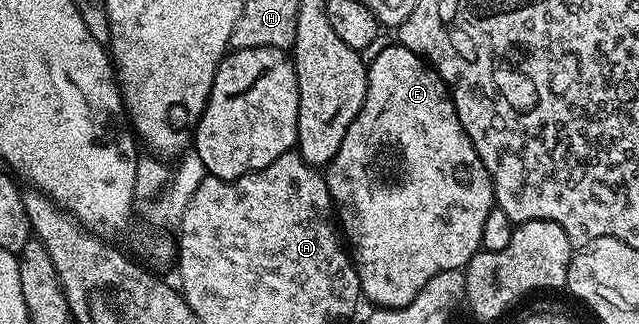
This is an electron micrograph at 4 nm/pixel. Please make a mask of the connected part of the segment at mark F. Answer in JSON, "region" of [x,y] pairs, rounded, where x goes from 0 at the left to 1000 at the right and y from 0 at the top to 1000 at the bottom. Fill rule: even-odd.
{"region":[[[610,142],[596,157],[596,167],[585,179],[574,216],[574,287],[571,290],[571,315],[565,327],[565,340],[559,352],[559,364],[552,364],[552,377],[546,377],[546,401],[540,401],[540,426],[534,426],[534,451],[527,463],[524,485],[518,491],[516,506],[509,519],[509,552],[512,559],[512,583],[518,602],[518,627],[523,651],[527,657],[529,688],[534,694],[535,725],[540,731],[541,750],[552,769],[552,812],[562,833],[562,883],[570,917],[574,914],[582,926],[582,941],[596,951],[631,951],[640,932],[646,932],[646,920],[653,920],[653,907],[665,883],[665,870],[671,870],[671,858],[678,846],[687,846],[690,833],[709,833],[710,827],[725,833],[729,830],[731,815],[743,793],[745,778],[753,765],[753,698],[759,698],[759,673],[765,673],[765,648],[776,639],[775,590],[772,586],[772,562],[765,525],[759,525],[759,512],[753,500],[753,488],[746,475],[746,463],[740,451],[740,438],[734,426],[734,414],[728,414],[728,401],[721,389],[721,377],[715,364],[715,340],[710,315],[706,312],[706,290],[693,244],[689,241],[687,225],[679,210],[673,207],[662,176],[646,167],[640,151],[629,142]]]}

